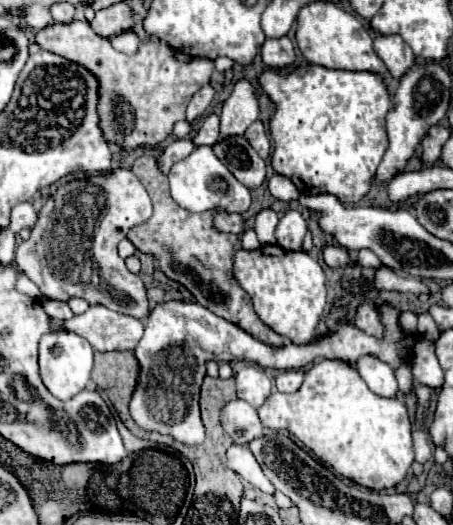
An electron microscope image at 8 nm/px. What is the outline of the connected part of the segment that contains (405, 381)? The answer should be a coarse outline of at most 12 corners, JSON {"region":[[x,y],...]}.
{"region":[[402,361],[394,371],[400,391],[412,387],[412,365]]}

